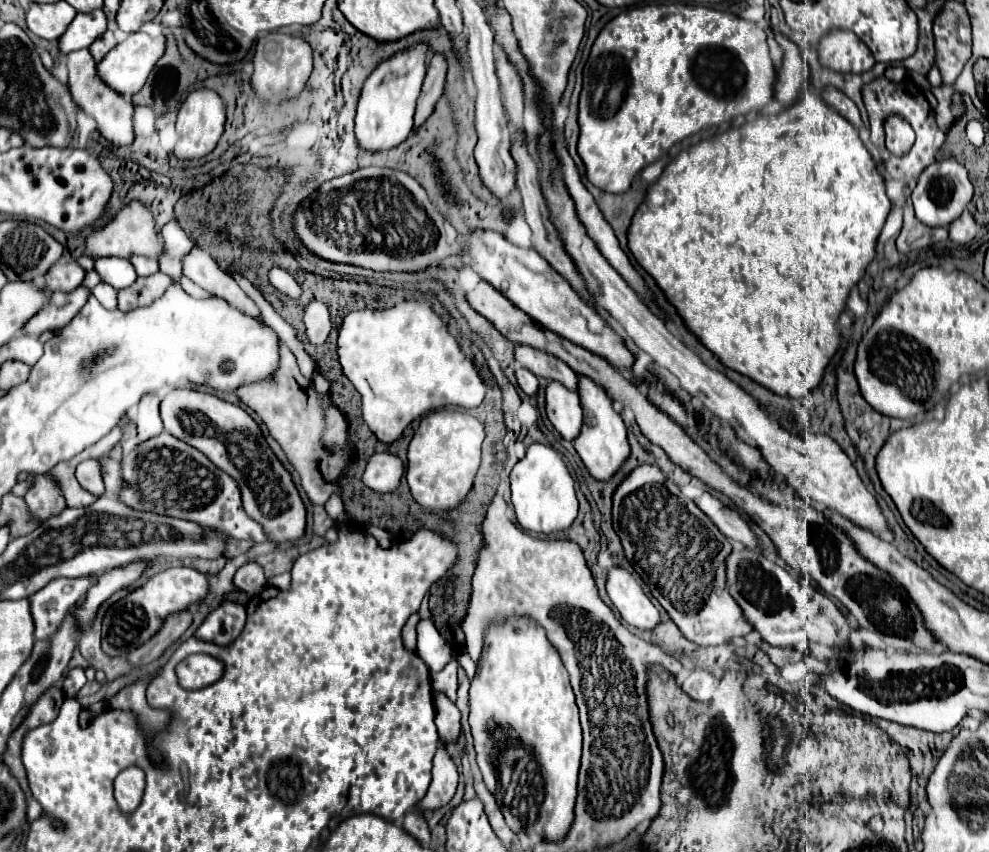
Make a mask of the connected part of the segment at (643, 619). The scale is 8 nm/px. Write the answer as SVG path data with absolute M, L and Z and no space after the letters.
M612 567L608 571L606 591L618 613L628 625L634 625L638 629L654 629L658 625L660 615L658 609L652 605L652 601L642 593L640 585L634 581L634 577L620 567Z

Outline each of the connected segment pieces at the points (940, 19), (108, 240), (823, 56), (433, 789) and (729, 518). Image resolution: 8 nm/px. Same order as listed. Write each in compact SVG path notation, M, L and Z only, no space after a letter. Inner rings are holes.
M946 1L940 15L934 19L934 39L936 39L936 65L942 73L942 83L952 85L956 77L960 75L964 63L972 55L972 31L970 31L970 17L966 13L966 7L956 1Z
M134 201L130 205L126 205L116 217L114 221L110 221L104 229L100 231L94 231L88 241L86 241L86 253L88 255L94 255L94 257L130 257L132 253L136 255L146 255L146 257L154 257L158 259L160 253L162 253L162 245L160 245L160 235L156 231L156 225L154 225L154 219L150 215L150 211Z
M830 31L818 43L820 63L840 73L864 73L874 67L874 57L850 31Z
M440 747L434 757L434 767L432 767L432 783L430 789L424 797L424 801L418 801L414 809L418 811L432 811L444 807L456 793L458 787L458 771L454 761L450 759L450 753Z
M702 493L698 499L694 499L694 503L710 517L710 521L714 521L714 525L718 525L718 529L722 529L722 533L726 533L726 537L746 547L758 547L756 535L750 531L748 523L738 511L726 507L720 499L712 497L710 493Z

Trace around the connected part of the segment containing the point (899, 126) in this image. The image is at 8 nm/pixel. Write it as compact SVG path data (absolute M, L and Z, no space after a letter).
M890 115L884 123L887 130L887 149L902 156L914 145L914 131L910 124L898 115Z

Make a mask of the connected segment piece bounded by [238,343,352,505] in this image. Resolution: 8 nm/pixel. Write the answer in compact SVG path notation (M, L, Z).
M280 343L280 369L272 381L246 385L238 389L238 397L248 405L248 409L262 417L270 435L280 443L300 473L302 487L314 505L326 505L332 493L340 493L340 477L352 461L348 421L330 401L330 393L318 397L312 379L306 379L300 373L296 357L286 345Z

